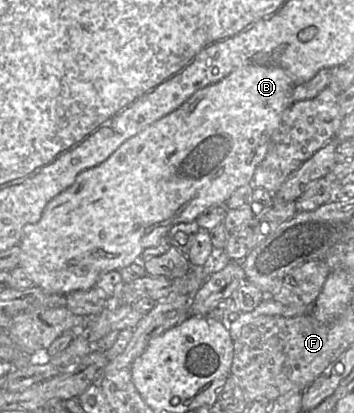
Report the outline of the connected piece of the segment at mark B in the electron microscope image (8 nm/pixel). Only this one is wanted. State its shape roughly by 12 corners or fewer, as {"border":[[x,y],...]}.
{"border":[[251,65],[80,173],[18,266],[67,295],[251,183],[294,86]]}

